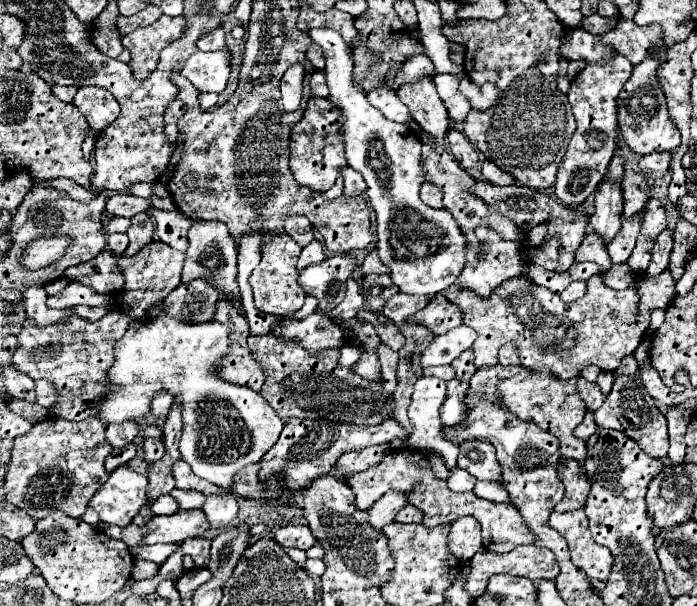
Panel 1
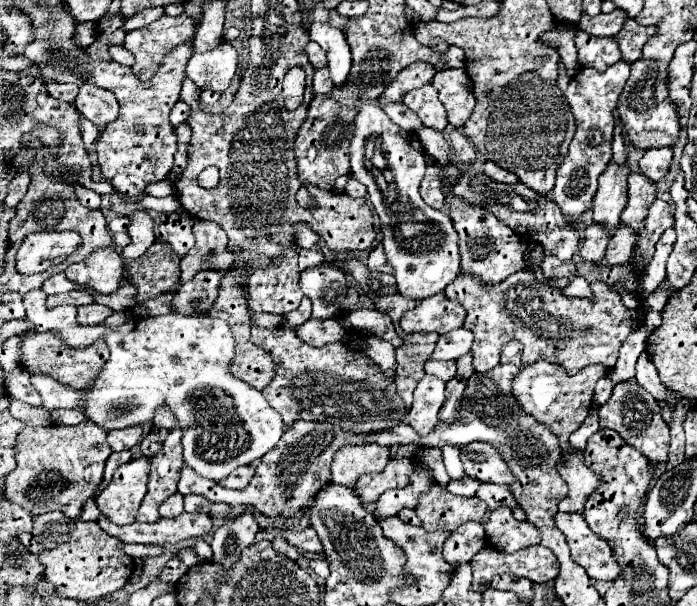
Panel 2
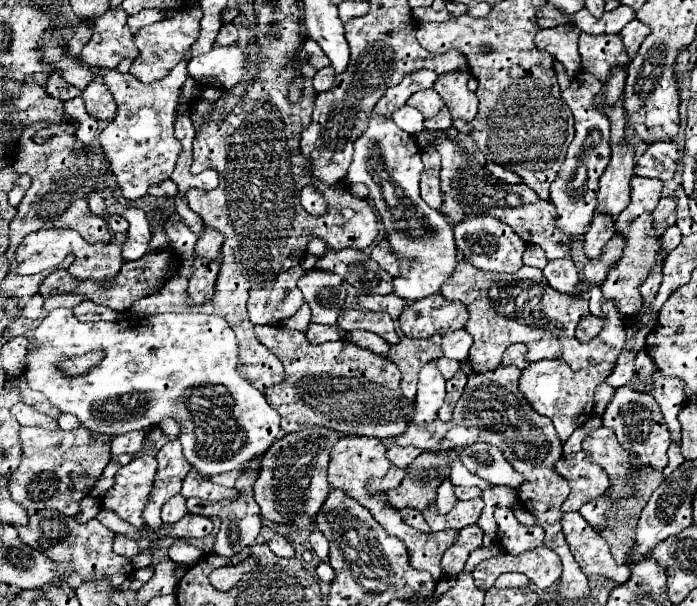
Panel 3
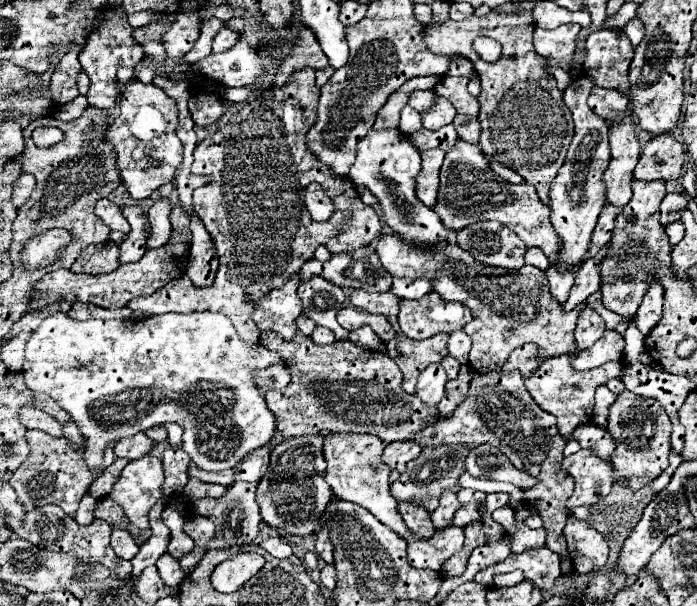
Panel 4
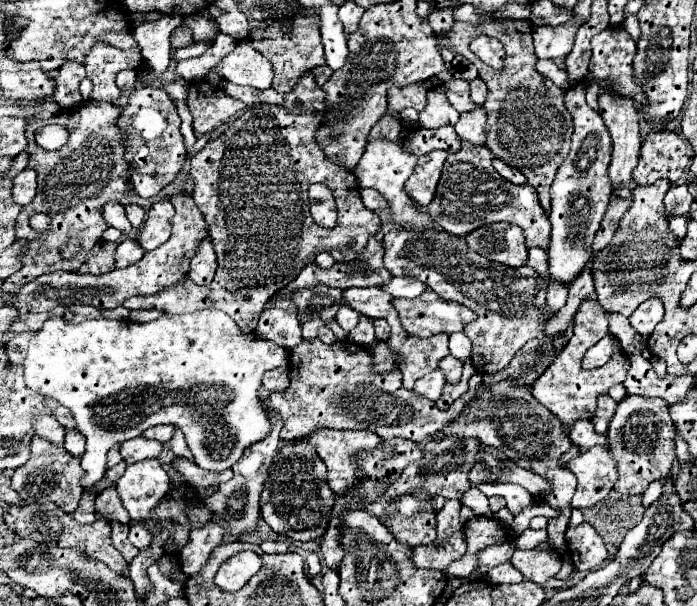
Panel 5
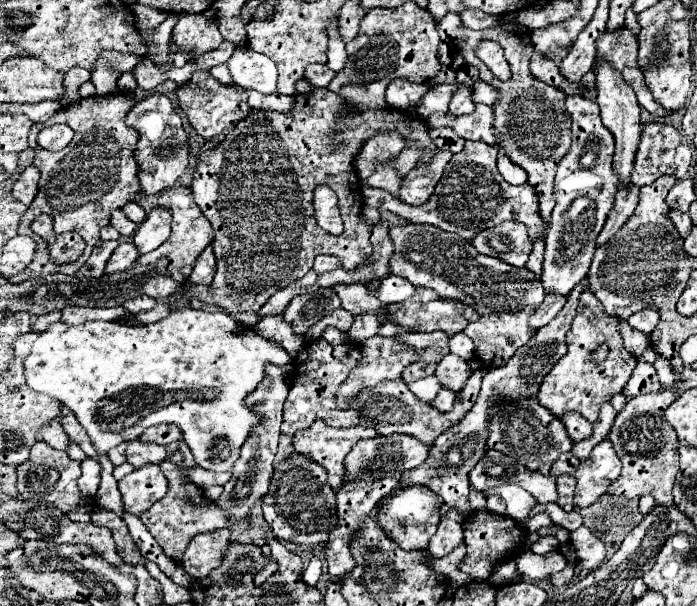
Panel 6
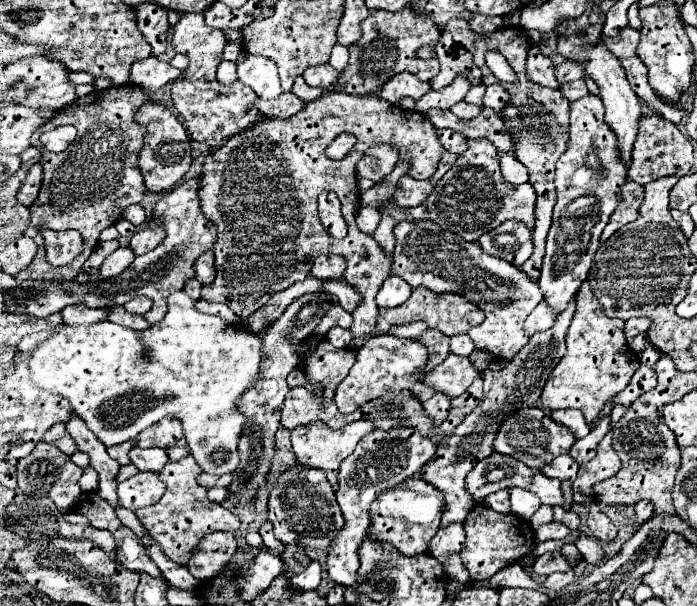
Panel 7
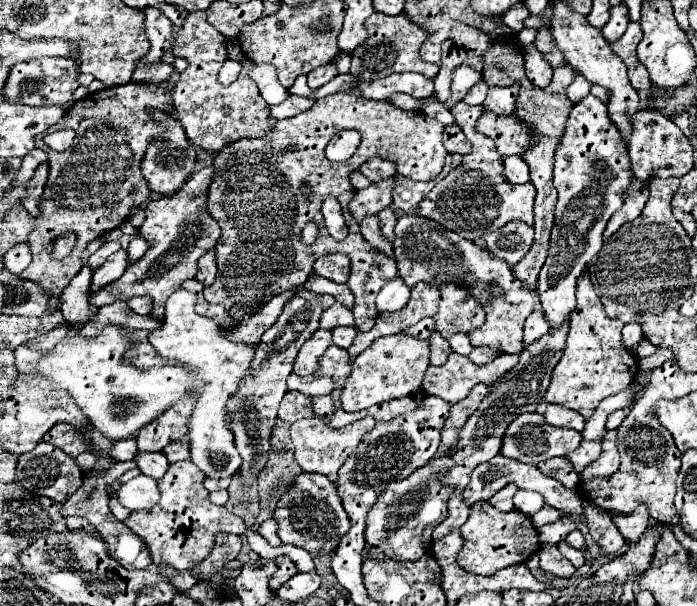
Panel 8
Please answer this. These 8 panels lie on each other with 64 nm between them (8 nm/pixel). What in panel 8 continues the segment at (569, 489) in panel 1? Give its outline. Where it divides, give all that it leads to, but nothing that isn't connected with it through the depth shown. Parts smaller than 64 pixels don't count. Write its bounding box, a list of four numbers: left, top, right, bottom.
[580,430,620,480]

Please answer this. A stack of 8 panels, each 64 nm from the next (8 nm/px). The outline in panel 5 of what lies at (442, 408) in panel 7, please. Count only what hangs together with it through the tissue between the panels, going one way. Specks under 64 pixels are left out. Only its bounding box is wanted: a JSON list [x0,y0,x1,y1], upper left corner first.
[436,362,476,408]

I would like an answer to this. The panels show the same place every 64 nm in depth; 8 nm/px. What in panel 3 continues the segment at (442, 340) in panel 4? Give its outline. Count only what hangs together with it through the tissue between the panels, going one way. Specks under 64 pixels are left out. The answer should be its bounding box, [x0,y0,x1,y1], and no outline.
[388,330,442,400]

